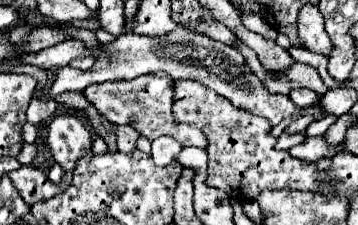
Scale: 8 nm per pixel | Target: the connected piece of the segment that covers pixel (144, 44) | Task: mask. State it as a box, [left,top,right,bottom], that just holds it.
[23,27,299,125]

